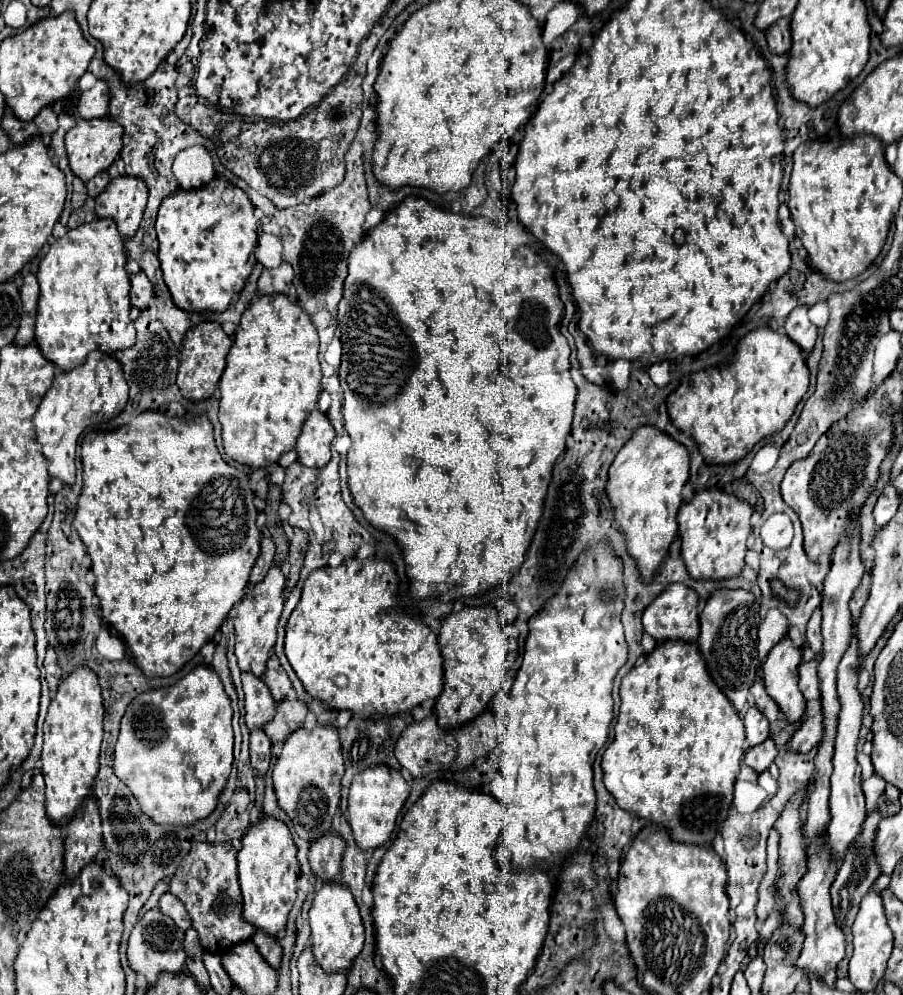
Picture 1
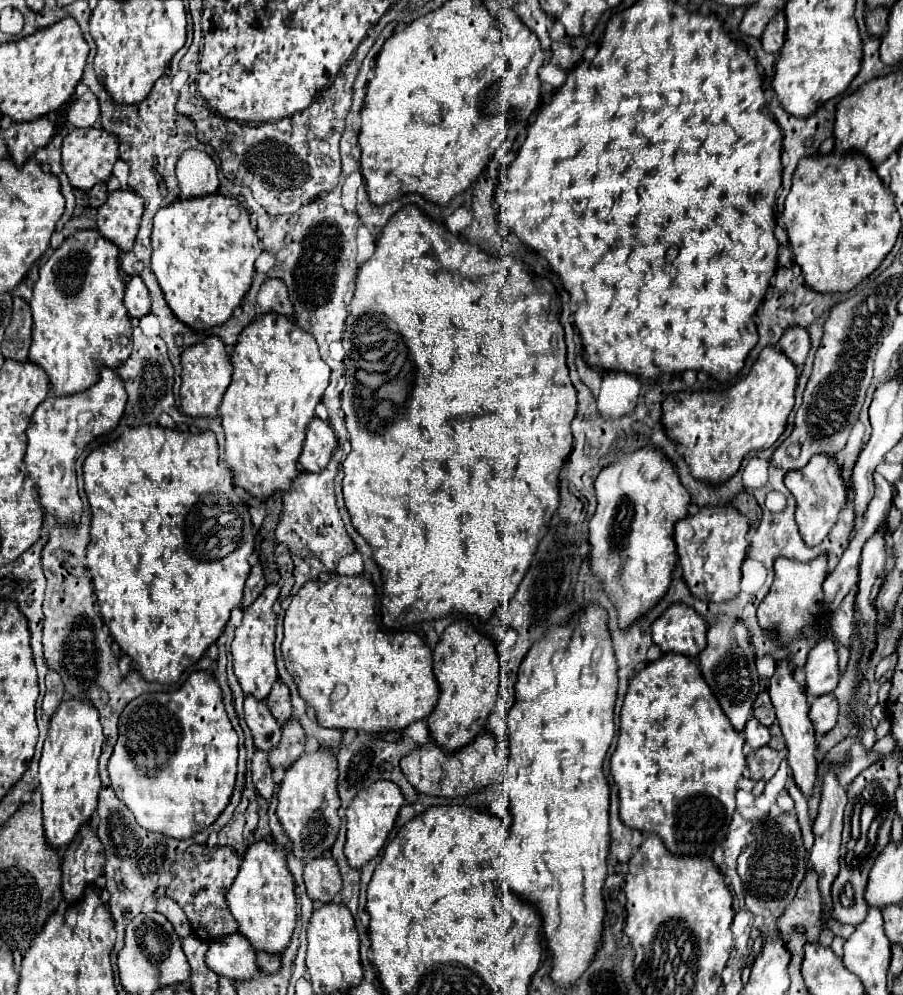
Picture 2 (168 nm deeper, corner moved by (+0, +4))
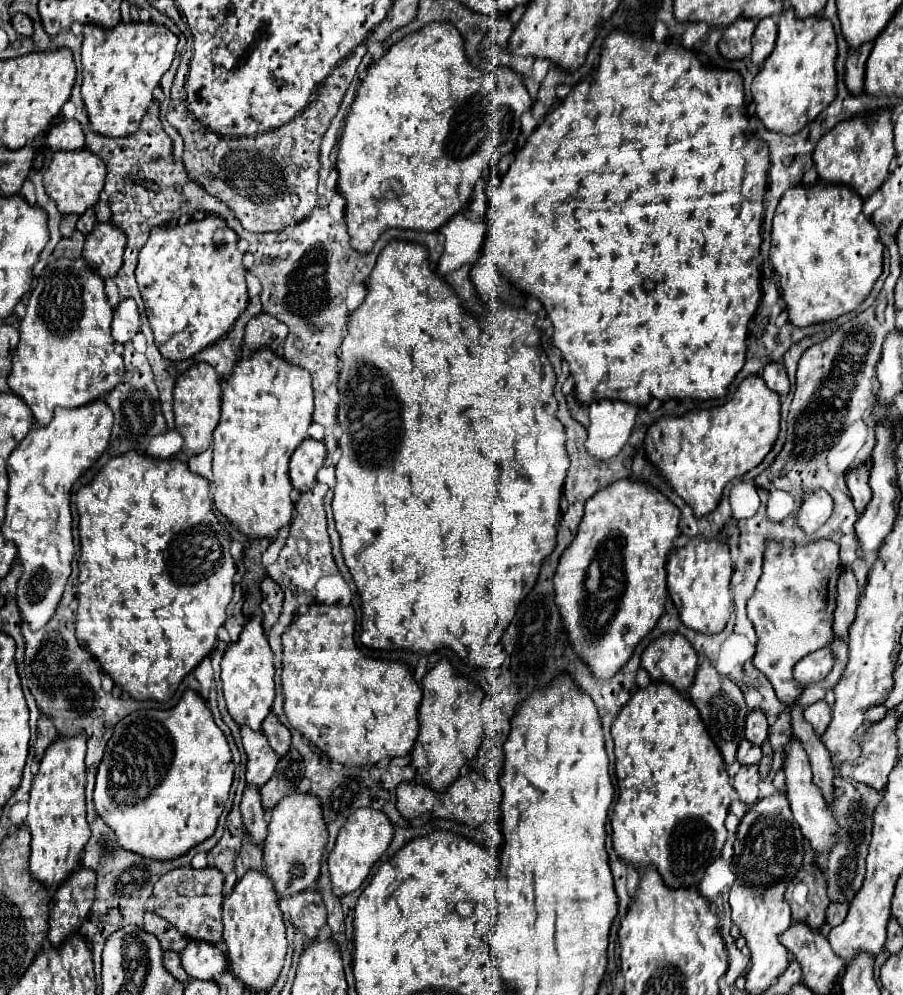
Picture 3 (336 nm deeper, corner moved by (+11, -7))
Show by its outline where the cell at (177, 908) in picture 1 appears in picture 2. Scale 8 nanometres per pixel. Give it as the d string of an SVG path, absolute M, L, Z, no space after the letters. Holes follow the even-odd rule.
M161 896L157 898L157 912L163 914L175 928L175 932L185 938L185 936L191 936L191 926L187 922L187 916L185 912L181 910L181 906L177 906L177 902L173 902L169 896Z

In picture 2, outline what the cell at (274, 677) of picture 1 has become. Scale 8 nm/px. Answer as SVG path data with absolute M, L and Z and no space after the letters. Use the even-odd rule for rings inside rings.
M279 682L277 686L273 686L273 694L269 694L267 698L267 706L271 710L271 714L275 716L275 720L283 726L289 718L291 718L291 700L289 700L289 688Z

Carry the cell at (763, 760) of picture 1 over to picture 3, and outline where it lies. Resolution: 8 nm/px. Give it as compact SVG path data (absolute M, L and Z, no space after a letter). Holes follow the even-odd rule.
M742 765L740 771L734 775L732 785L738 791L740 801L744 803L752 803L760 797L760 775L758 775L758 765Z

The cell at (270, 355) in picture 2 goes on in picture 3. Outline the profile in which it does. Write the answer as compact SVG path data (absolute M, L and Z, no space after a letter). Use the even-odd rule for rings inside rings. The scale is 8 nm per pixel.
M260 349L258 353L250 353L248 357L240 357L226 377L222 387L222 411L220 423L214 431L214 505L226 515L242 533L250 539L268 537L276 539L278 531L290 523L294 503L290 499L290 479L288 479L288 461L296 447L308 437L308 427L312 423L314 397L312 397L312 377L300 365L292 365L272 349Z

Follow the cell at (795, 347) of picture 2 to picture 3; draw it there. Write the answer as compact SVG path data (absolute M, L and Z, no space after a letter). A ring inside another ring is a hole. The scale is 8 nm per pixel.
M770 363L766 365L762 379L766 381L766 385L776 391L780 397L786 395L790 391L790 383L788 383L788 375L786 375L786 367L784 363Z

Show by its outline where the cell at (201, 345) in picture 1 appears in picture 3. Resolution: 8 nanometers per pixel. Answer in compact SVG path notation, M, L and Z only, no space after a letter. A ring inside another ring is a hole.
M196 363L182 377L178 377L174 385L174 419L176 429L184 439L184 451L188 455L202 453L210 447L212 433L218 425L220 417L220 391L222 391L222 377L212 369L212 365Z

